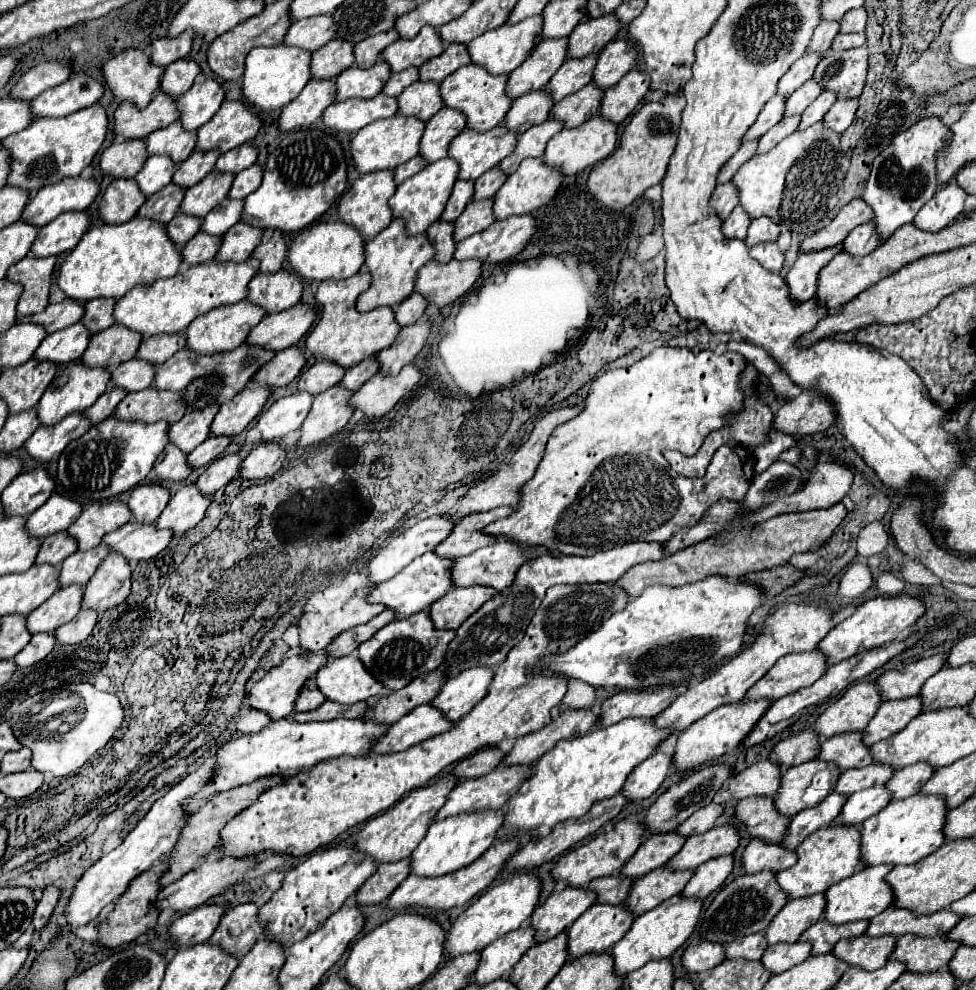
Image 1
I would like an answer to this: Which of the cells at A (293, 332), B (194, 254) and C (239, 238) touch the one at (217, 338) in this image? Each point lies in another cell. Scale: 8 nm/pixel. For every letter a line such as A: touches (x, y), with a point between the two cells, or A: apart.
A: touches (253, 327)
B: apart
C: apart

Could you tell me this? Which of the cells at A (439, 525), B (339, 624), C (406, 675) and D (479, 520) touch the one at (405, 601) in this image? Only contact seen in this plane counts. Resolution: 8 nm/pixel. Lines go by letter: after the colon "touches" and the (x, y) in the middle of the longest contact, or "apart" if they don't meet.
A: touches (405, 566)
B: touches (371, 601)
C: touches (412, 614)
D: touches (443, 555)

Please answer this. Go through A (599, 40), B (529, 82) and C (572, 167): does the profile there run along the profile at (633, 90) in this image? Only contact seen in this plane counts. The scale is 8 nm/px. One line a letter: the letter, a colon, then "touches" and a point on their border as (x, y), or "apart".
A: apart
B: apart
C: touches (608, 120)

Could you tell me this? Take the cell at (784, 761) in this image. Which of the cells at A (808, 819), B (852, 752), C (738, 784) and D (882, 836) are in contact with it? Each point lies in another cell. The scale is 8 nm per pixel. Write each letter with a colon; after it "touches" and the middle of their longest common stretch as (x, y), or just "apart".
A: apart
B: touches (819, 749)
C: touches (776, 763)
D: apart

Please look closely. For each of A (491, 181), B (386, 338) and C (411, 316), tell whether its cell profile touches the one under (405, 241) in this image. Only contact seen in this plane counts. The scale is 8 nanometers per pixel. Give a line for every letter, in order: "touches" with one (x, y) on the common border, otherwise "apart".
A: apart
B: touches (366, 289)
C: touches (403, 299)

